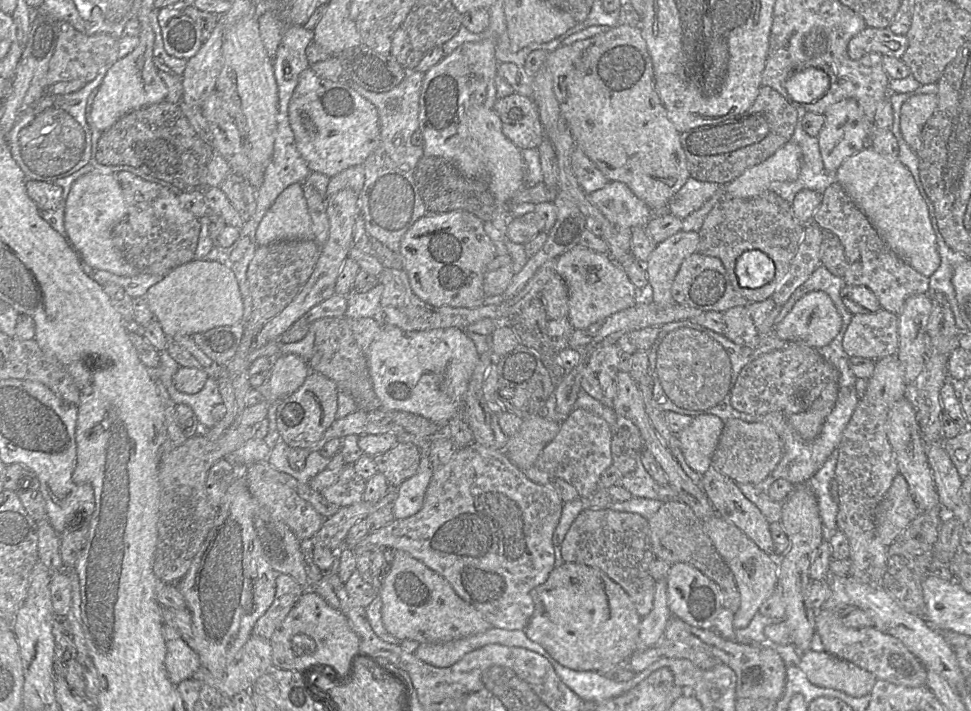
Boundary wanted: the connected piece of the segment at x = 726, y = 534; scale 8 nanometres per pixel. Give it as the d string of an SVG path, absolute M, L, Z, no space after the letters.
M719 515L704 520L703 530L734 574L740 592L740 608L734 615L733 626L734 629L745 628L777 587L778 559L761 550L742 530Z

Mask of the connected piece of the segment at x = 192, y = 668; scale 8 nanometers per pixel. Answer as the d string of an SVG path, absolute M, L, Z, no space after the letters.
M181 638L166 642L164 660L167 676L172 684L190 679L201 666L197 653Z

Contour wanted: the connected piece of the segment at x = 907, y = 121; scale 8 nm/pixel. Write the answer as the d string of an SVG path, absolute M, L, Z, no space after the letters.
M936 94L913 95L905 101L900 111L902 137L918 153L922 148L922 130L933 115L938 103Z

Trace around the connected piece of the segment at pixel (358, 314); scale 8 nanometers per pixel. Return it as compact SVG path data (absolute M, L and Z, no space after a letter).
M378 284L371 290L364 293L352 291L347 296L348 307L344 317L349 319L372 318L380 325L384 325L385 317L381 307L382 293L382 284Z

